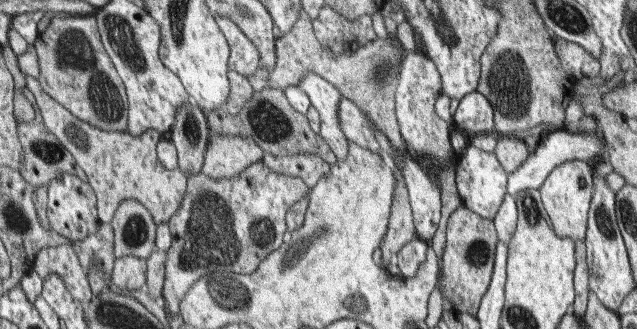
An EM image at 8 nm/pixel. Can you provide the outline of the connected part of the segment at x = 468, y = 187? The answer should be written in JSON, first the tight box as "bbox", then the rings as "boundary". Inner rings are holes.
{"bbox":[456,144,509,221],"boundary":[[[469,144],[456,158],[456,187],[460,199],[462,199],[462,206],[484,219],[493,221],[496,213],[500,210],[500,205],[507,193],[508,176],[509,174],[501,166],[494,152],[482,151]]]}

